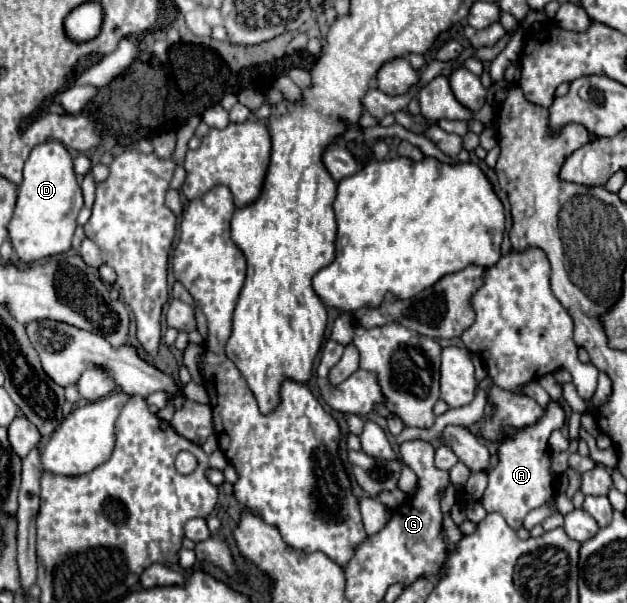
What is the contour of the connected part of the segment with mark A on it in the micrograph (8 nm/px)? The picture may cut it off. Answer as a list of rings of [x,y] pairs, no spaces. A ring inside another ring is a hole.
[[[550,402],[546,408],[546,414],[532,426],[524,430],[508,430],[506,438],[502,440],[498,448],[500,462],[496,468],[488,472],[488,488],[484,490],[480,504],[486,512],[498,512],[504,516],[510,528],[518,530],[522,526],[524,516],[548,502],[554,496],[556,476],[550,472],[550,450],[548,450],[548,438],[552,430],[558,430],[564,426],[564,410],[558,406],[558,402]]]

